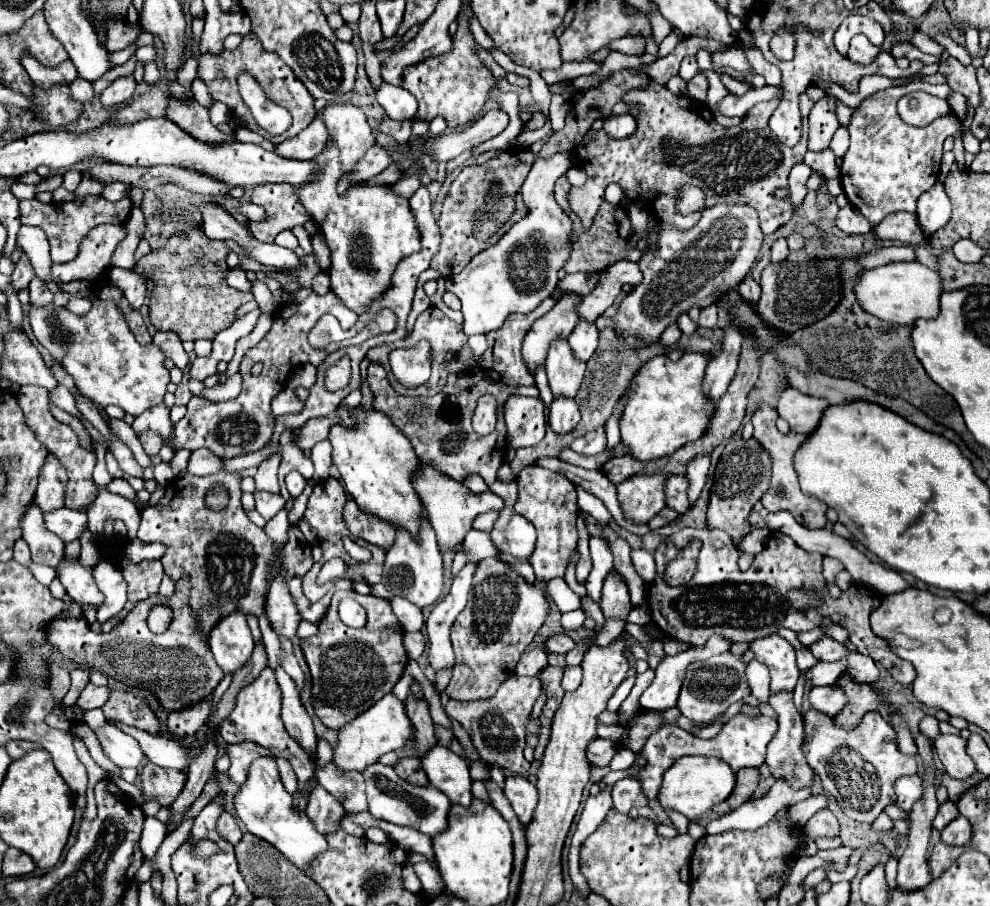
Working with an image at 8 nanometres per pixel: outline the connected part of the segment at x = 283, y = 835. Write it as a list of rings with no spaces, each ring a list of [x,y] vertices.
[[[261,757],[253,761],[253,765],[249,767],[247,783],[243,783],[241,791],[235,797],[235,813],[253,835],[271,843],[301,871],[307,871],[311,859],[317,853],[327,851],[327,839],[317,833],[315,825],[305,813],[297,813],[293,809],[293,797],[283,789],[275,759]]]

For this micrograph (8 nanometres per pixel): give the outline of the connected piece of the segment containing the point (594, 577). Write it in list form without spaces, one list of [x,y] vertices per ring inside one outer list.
[[[591,537],[589,547],[591,547],[591,557],[593,557],[593,569],[585,581],[585,587],[587,587],[587,595],[593,601],[599,601],[603,581],[605,581],[607,573],[613,569],[613,555],[601,537]]]

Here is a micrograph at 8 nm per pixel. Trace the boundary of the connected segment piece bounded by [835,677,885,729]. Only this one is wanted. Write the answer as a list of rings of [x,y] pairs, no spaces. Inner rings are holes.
[[[839,677],[837,683],[843,687],[849,703],[839,715],[835,715],[835,719],[847,729],[855,727],[867,711],[877,711],[883,705],[885,693],[871,689],[867,683],[853,683],[849,677]]]

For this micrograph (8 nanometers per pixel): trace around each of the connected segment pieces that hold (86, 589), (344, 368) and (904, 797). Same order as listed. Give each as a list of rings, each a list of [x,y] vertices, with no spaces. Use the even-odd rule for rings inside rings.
[[[63,559],[57,567],[59,581],[65,587],[67,595],[73,603],[81,607],[93,607],[99,609],[103,605],[103,593],[97,589],[93,579],[93,569],[83,567],[79,561],[71,563],[69,559]]]
[[[347,357],[333,364],[327,369],[325,377],[325,386],[327,391],[337,391],[347,387],[351,381],[351,363]]]
[[[909,775],[909,777],[901,777],[895,783],[895,795],[897,795],[897,803],[901,807],[913,807],[921,795],[923,795],[923,785],[921,785],[921,777],[919,775]]]

